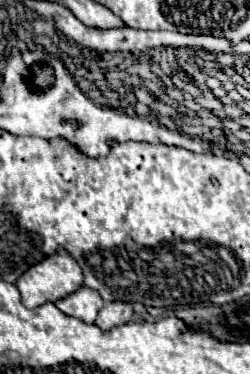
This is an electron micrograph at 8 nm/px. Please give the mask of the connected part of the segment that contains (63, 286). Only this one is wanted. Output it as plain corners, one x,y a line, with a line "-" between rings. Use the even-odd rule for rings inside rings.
65,249
31,265
19,279
17,289
25,307
35,309
47,301
59,301
83,285
81,267

